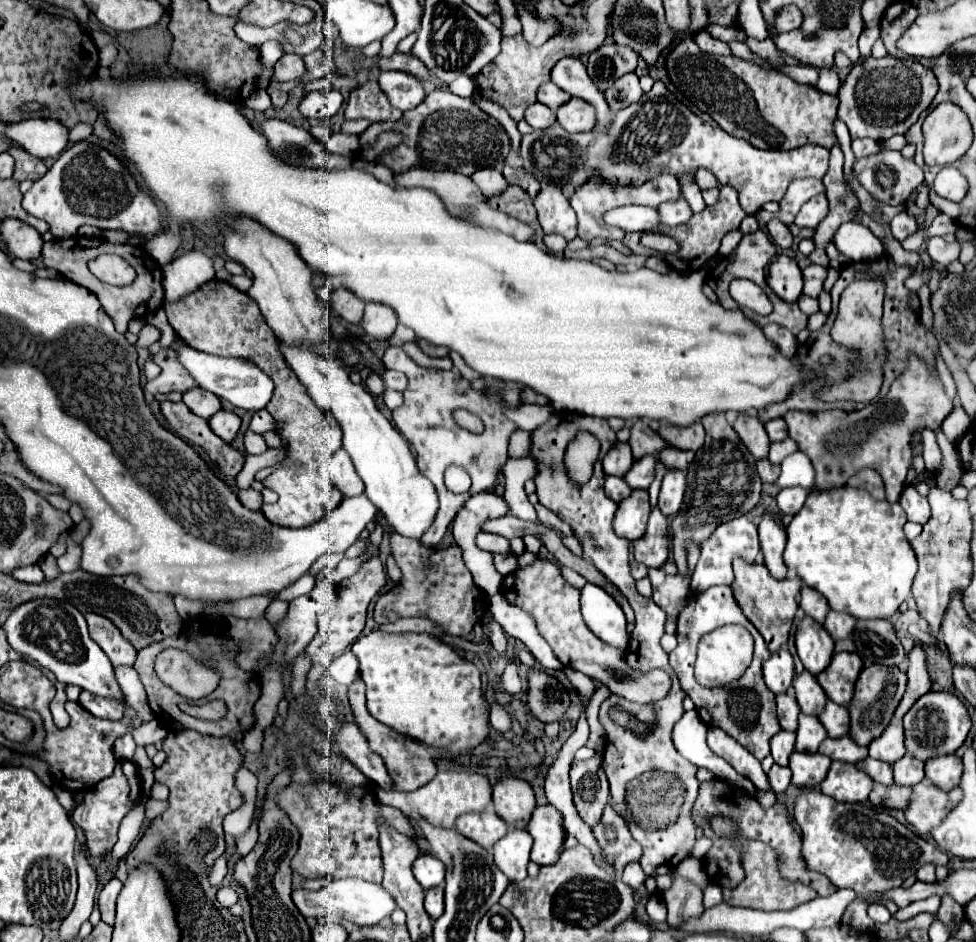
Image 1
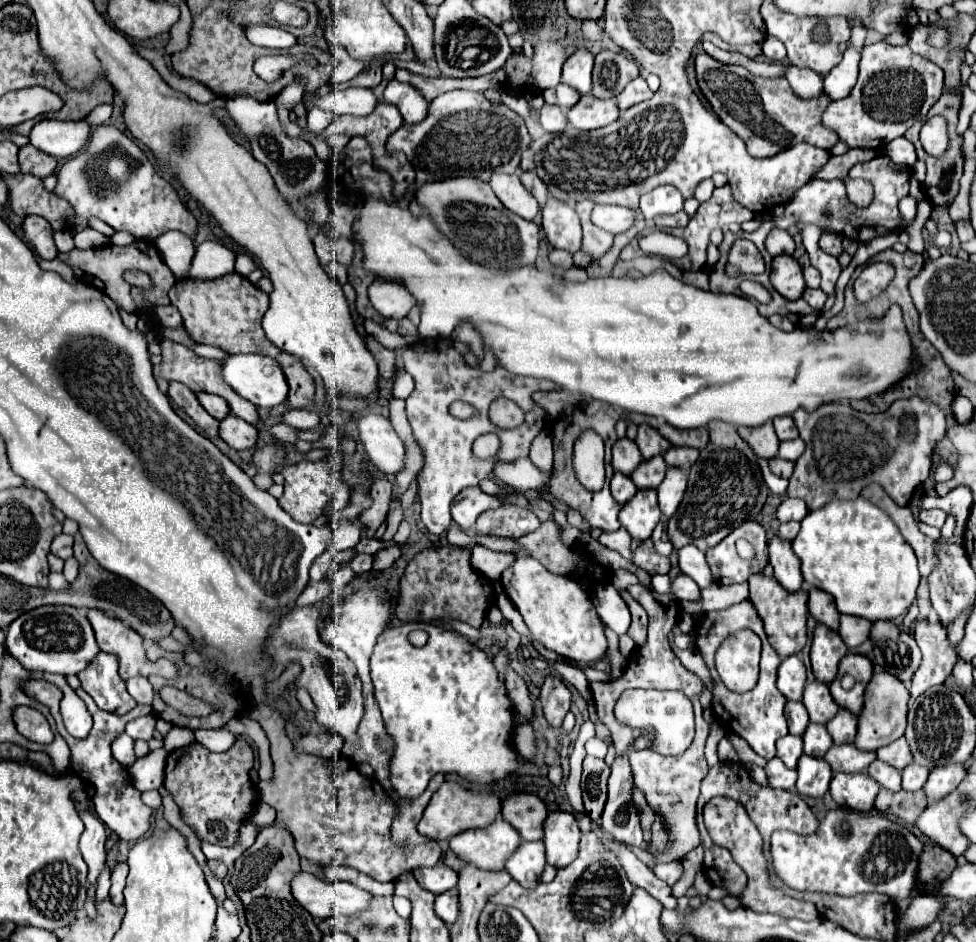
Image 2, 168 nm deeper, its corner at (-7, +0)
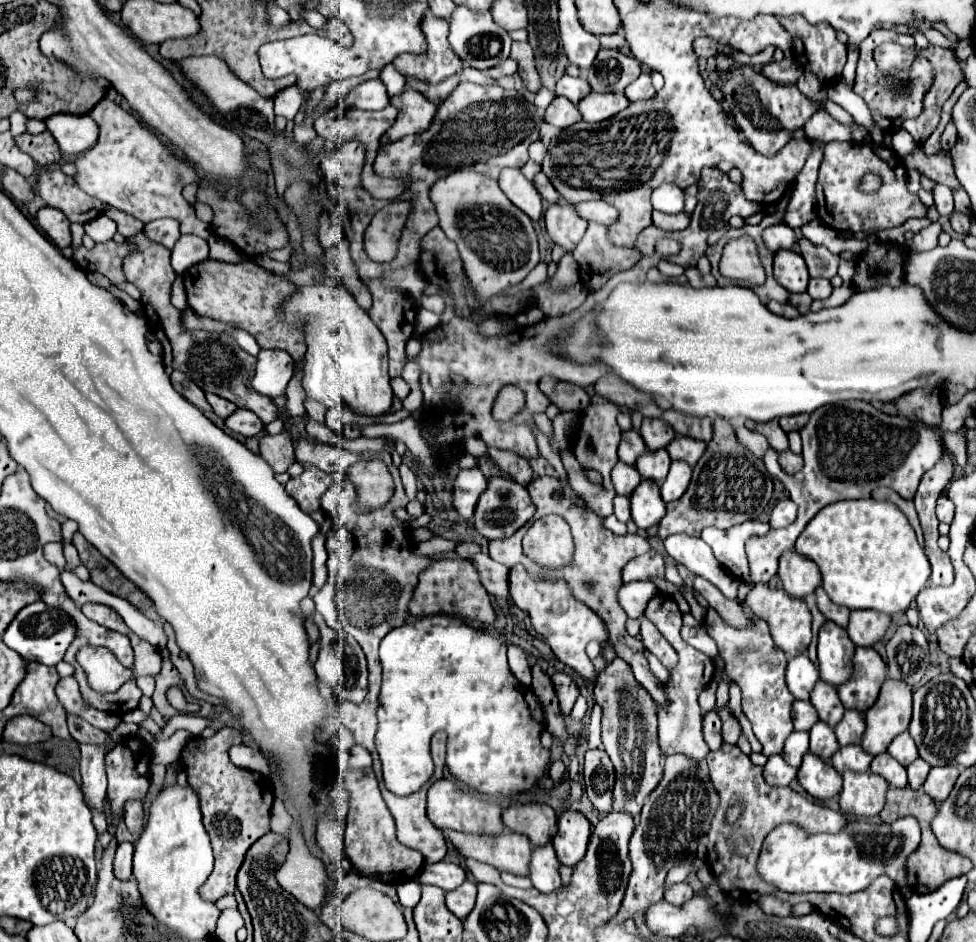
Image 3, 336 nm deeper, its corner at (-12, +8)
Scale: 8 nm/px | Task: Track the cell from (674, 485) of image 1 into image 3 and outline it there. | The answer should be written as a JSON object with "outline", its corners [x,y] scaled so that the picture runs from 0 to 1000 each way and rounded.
{"outline":[[[688,490],[688,499],[681,507],[681,512],[677,514],[677,529],[679,533],[690,533],[696,531],[700,527],[700,522],[704,520],[708,510],[708,495],[704,490]]]}

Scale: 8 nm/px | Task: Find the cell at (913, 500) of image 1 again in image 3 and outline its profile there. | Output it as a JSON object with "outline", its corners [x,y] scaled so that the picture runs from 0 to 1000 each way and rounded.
{"outline":[[[962,527],[962,531],[960,531],[960,550],[962,550],[962,554],[970,554],[970,556],[974,556],[974,552],[976,552],[976,535],[974,535],[974,531],[970,529],[970,527]]]}

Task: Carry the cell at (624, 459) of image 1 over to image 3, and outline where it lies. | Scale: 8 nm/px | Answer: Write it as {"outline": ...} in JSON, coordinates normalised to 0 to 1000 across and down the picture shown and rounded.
{"outline":[[[651,456],[638,459],[638,467],[634,471],[634,488],[649,495],[651,488],[661,480],[661,469]]]}

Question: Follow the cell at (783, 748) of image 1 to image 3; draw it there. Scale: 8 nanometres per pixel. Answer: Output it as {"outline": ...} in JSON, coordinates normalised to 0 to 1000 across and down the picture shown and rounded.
{"outline":[[[810,777],[810,781],[804,786],[804,794],[802,794],[802,805],[819,815],[821,813],[821,805],[823,800],[829,796],[829,779],[827,777]]]}

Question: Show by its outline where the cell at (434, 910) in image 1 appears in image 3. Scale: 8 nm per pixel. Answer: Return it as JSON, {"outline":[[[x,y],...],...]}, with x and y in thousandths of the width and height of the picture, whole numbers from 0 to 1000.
{"outline":[[[476,934],[470,943],[462,945],[456,949],[458,955],[458,964],[468,972],[468,975],[478,975],[483,964],[487,962],[487,951],[489,951],[489,941],[487,936]]]}

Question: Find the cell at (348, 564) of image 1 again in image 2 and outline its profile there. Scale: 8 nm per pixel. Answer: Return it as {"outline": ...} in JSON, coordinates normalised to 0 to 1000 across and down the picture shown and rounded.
{"outline":[[[402,529],[402,531],[400,531],[400,541],[398,541],[398,561],[395,561],[393,571],[391,571],[393,575],[400,575],[400,573],[402,573],[404,565],[408,563],[408,556],[410,556],[412,548],[414,548],[414,539],[406,533],[406,529]]]}

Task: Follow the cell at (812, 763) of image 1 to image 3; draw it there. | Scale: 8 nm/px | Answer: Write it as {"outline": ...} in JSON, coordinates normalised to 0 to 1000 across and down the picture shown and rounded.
{"outline":[[[827,798],[827,803],[823,803],[817,828],[833,847],[839,849],[853,847],[862,841],[860,820],[847,807],[839,807],[839,803],[835,803],[833,798]]]}

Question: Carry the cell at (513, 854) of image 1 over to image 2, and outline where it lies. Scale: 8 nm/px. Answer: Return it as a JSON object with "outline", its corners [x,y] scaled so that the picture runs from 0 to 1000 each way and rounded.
{"outline":[[[535,894],[531,904],[518,915],[523,930],[539,945],[547,945],[553,938],[553,928],[559,919],[557,894]]]}

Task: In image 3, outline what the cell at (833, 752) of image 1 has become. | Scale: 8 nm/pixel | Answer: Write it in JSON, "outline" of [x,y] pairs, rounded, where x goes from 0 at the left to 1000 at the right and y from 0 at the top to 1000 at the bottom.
{"outline":[[[880,790],[862,792],[860,798],[856,798],[856,803],[851,803],[851,811],[856,813],[858,820],[866,820],[866,817],[888,820],[892,807],[894,807],[894,803],[890,798],[886,798]]]}

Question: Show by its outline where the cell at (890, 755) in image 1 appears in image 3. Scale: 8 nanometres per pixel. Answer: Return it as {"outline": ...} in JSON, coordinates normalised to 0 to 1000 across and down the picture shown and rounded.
{"outline":[[[931,777],[921,779],[921,781],[913,788],[913,792],[909,794],[909,798],[911,798],[921,811],[925,811],[925,813],[931,813],[935,807],[942,805],[940,792],[938,792],[938,788],[935,788],[935,783],[933,783]]]}

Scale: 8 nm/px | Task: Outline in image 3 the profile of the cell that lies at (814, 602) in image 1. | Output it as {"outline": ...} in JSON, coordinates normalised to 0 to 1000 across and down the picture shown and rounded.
{"outline":[[[841,622],[835,626],[835,631],[837,631],[837,645],[841,648],[841,652],[847,658],[851,658],[851,660],[856,660],[856,662],[866,667],[868,660],[870,660],[870,648],[866,643],[860,643],[860,641],[851,639],[851,635],[847,633],[847,628]]]}

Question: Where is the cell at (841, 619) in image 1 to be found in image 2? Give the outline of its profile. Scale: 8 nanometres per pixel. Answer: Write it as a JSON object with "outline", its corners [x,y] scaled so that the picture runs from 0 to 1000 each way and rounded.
{"outline":[[[861,654],[861,667],[859,667],[859,673],[863,675],[865,684],[869,688],[877,688],[881,686],[883,682],[889,679],[891,675],[891,667],[893,667],[893,660],[887,658],[887,656],[879,656],[879,654]]]}

